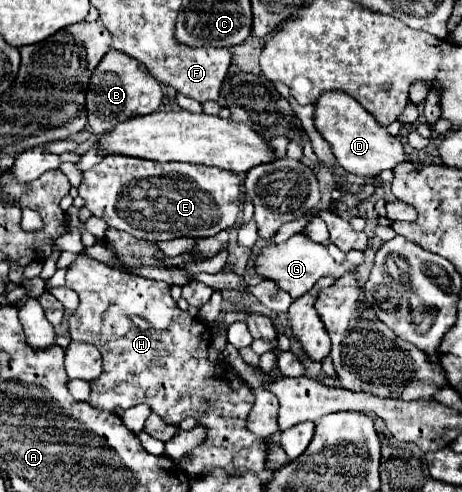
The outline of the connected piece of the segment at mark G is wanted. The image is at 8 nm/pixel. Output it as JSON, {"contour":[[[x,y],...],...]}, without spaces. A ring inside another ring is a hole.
{"contour":[[[296,234],[290,240],[286,240],[284,244],[272,244],[272,242],[264,244],[254,260],[254,270],[256,270],[256,276],[260,276],[264,280],[274,280],[282,290],[286,290],[296,300],[296,298],[304,296],[306,292],[310,292],[320,276],[332,274],[334,278],[340,278],[344,272],[355,268],[356,259],[358,259],[357,252],[349,252],[344,264],[336,264],[324,244],[316,244],[310,238],[306,238],[304,234]]]}

